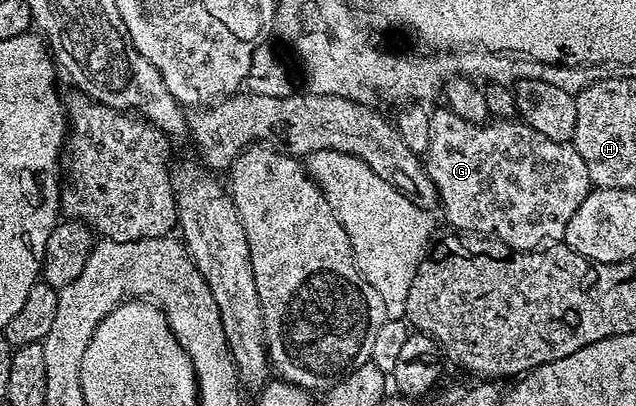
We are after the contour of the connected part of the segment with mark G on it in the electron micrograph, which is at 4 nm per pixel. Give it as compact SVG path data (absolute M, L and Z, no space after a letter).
M449 108L438 110L430 118L430 139L426 142L426 154L424 153L424 165L426 175L432 180L432 184L438 193L438 202L442 214L458 230L471 230L474 234L483 234L486 238L495 238L498 242L503 242L509 249L514 252L529 252L545 247L547 244L558 244L565 239L568 220L572 220L576 208L584 204L584 200L589 196L592 183L588 176L588 164L580 157L580 152L576 152L573 144L568 142L557 142L548 140L536 128L532 128L526 122L521 120L487 120L480 123L469 123L468 120L461 119L460 116L454 115Z

